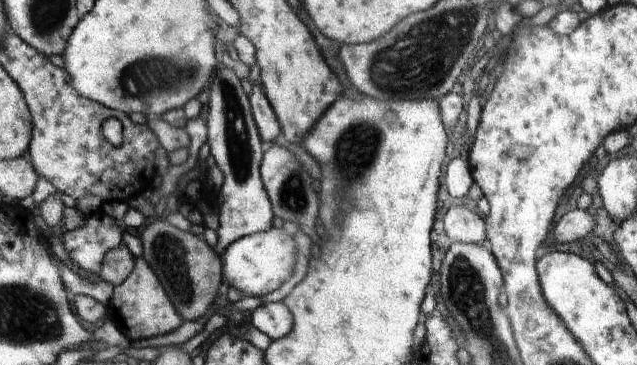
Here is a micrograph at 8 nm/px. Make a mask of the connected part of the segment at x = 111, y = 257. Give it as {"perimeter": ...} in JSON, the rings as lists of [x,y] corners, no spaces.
{"perimeter":[[[125,243],[109,250],[102,261],[98,275],[114,287],[121,285],[135,267],[135,259]]]}

